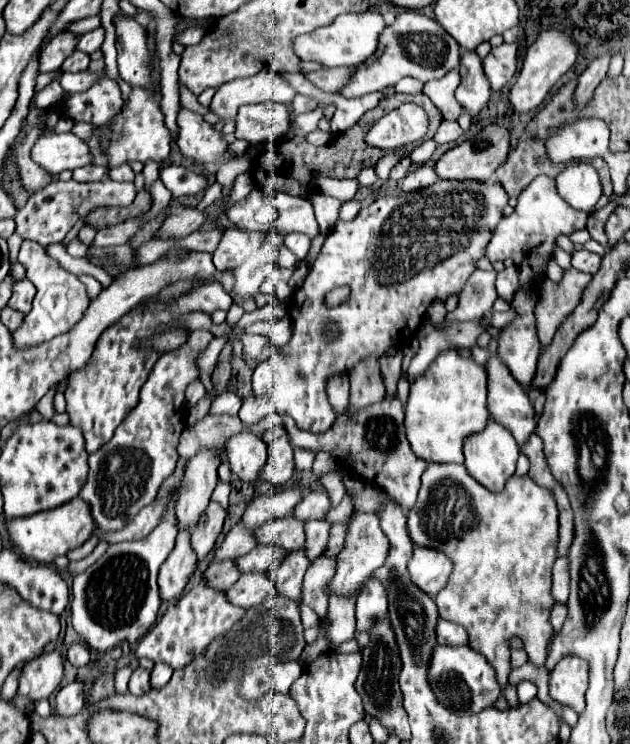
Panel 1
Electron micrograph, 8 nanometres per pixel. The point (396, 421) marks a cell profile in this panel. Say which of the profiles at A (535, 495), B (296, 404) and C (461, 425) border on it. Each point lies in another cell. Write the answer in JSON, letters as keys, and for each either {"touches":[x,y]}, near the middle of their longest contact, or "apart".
{"A":{"touches":[418,489]},"B":{"touches":[309,430]},"C":{"touches":[408,440]}}

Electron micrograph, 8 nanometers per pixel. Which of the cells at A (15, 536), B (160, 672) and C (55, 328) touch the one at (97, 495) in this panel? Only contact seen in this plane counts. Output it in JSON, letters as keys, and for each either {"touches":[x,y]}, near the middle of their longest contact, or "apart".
{"A":{"touches":[90,508]},"B":"apart","C":"apart"}

